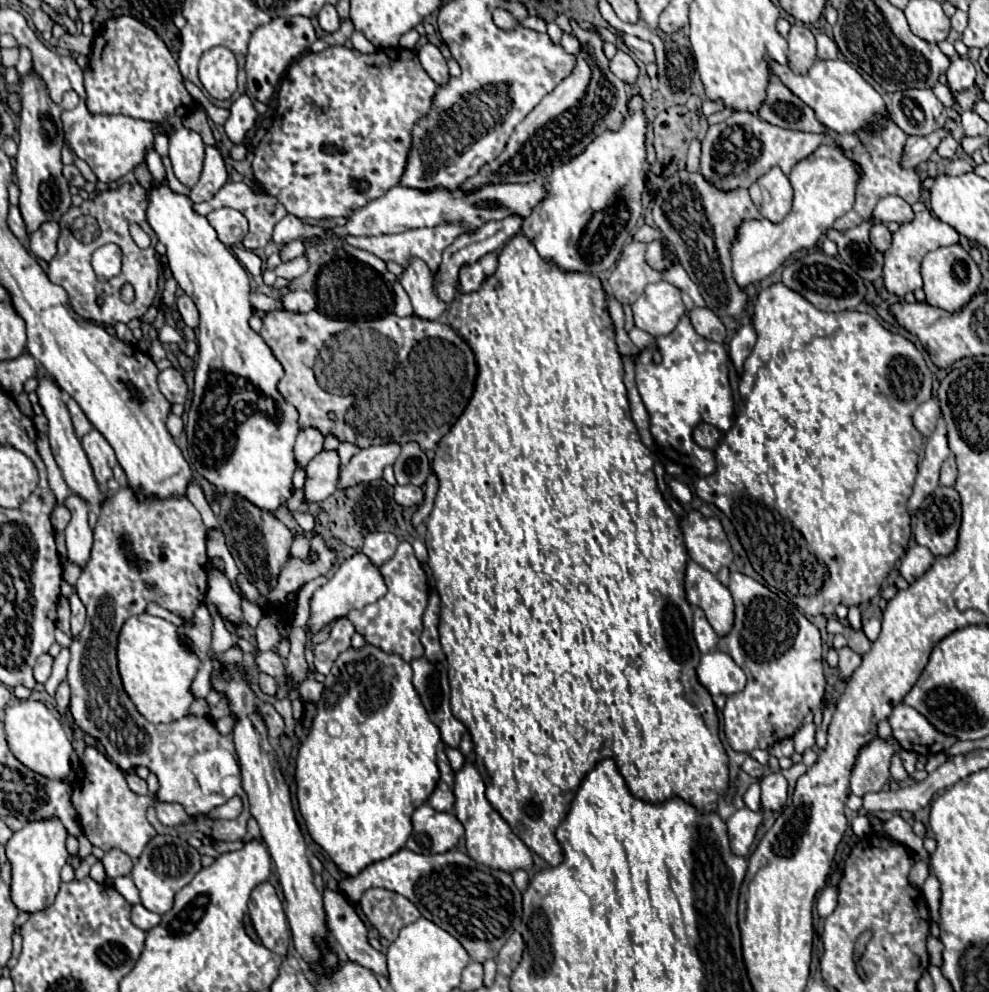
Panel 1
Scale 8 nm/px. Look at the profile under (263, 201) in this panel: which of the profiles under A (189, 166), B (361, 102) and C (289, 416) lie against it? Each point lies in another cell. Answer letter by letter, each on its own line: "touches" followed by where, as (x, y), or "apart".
A: apart
B: touches (272, 195)
C: touches (196, 211)

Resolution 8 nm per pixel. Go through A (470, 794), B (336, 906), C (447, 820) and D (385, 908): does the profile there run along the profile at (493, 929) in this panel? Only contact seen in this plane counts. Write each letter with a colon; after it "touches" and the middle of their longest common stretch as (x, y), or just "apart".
A: touches (485, 864)
B: touches (346, 896)
C: touches (429, 853)
D: touches (397, 893)

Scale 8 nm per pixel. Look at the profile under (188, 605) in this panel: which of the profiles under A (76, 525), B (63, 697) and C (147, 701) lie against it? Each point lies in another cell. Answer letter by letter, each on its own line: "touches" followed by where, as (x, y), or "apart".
A: touches (91, 549)
B: touches (69, 698)
C: touches (116, 647)

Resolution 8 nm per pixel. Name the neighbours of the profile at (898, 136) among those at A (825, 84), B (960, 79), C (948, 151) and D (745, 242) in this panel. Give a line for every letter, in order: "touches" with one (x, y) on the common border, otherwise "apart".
A: touches (863, 127)
B: apart
C: apart
D: touches (855, 182)

